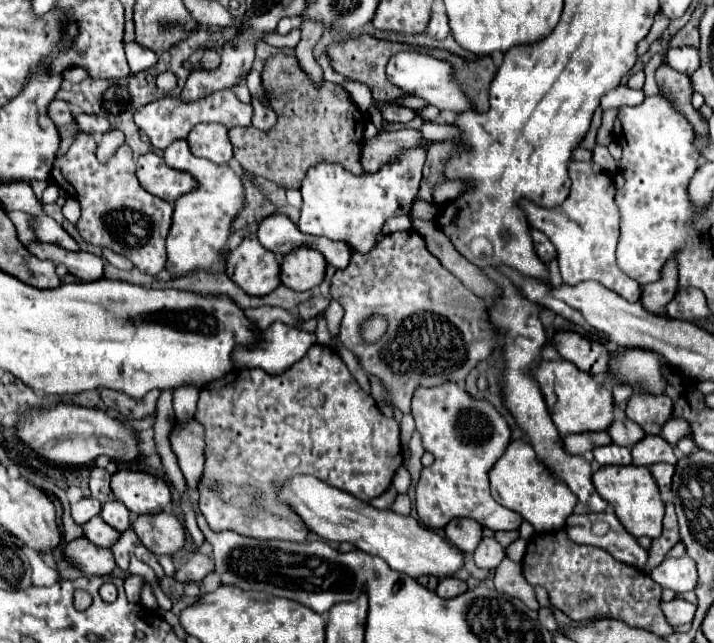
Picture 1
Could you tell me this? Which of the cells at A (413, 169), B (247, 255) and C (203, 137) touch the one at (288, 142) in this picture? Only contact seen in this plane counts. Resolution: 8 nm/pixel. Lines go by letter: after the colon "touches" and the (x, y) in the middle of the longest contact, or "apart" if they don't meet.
A: touches (329, 162)
B: apart
C: touches (229, 139)

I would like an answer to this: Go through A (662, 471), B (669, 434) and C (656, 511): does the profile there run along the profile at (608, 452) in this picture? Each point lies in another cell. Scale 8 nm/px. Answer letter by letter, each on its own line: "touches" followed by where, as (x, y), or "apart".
A: apart
B: apart
C: touches (613, 464)

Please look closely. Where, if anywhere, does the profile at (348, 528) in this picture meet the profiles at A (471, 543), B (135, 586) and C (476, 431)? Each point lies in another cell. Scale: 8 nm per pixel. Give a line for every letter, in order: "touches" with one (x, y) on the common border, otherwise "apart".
A: touches (455, 545)
B: apart
C: touches (425, 524)

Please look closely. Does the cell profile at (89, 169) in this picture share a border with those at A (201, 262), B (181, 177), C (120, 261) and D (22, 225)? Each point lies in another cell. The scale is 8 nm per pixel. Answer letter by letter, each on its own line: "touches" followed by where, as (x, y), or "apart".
A: touches (167, 234)
B: touches (144, 188)
C: touches (120, 253)
D: apart

